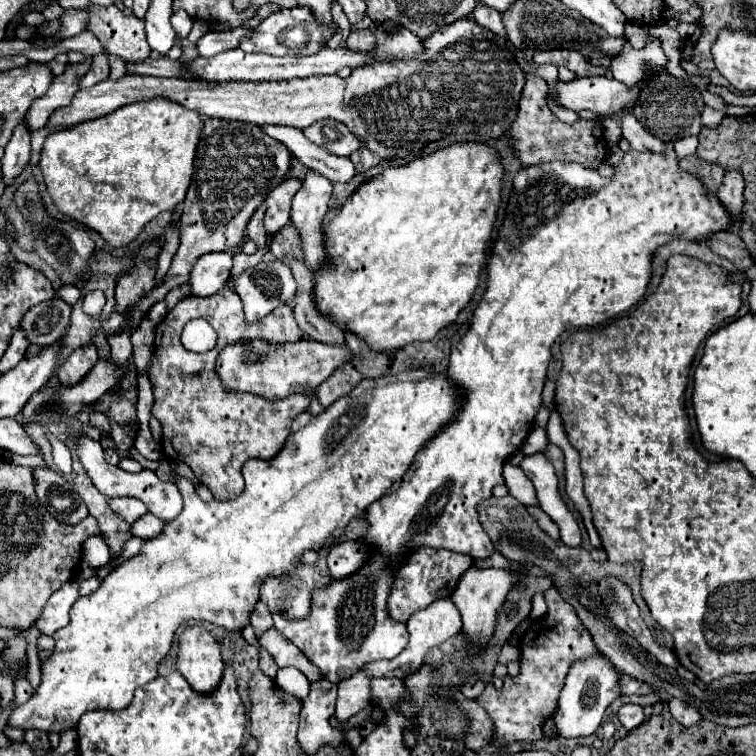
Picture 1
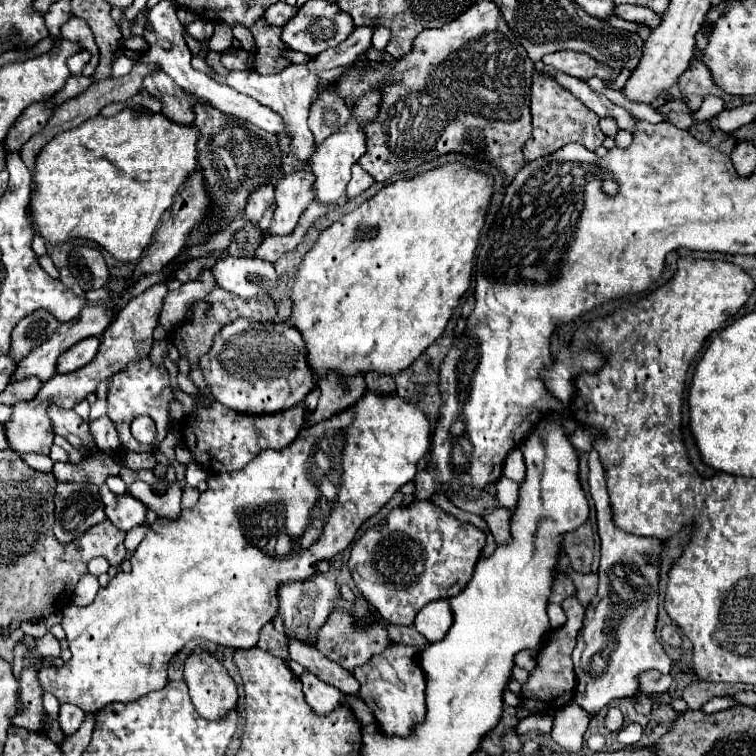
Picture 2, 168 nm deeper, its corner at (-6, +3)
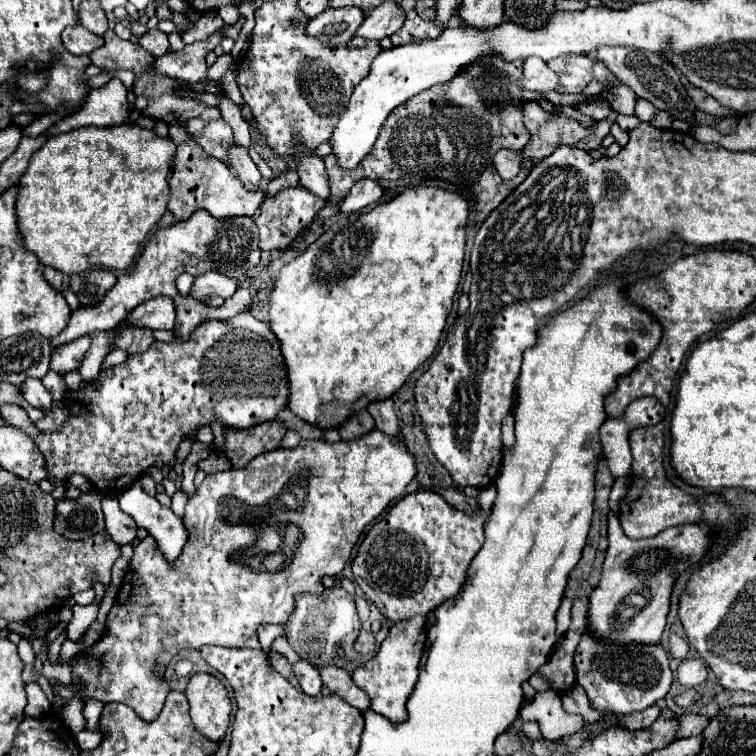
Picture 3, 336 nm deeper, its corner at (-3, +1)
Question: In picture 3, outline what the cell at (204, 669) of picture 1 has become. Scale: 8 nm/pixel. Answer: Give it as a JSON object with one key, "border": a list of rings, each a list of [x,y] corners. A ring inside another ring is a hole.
{"border":[[[194,673],[186,685],[194,727],[212,741],[222,741],[232,713],[226,687],[208,673]]]}

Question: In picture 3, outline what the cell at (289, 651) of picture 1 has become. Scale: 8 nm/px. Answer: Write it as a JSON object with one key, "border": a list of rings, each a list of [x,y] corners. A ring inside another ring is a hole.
{"border":[[[322,665],[318,667],[318,671],[326,689],[330,689],[332,693],[338,693],[346,703],[350,703],[352,707],[360,711],[368,709],[368,695],[360,687],[354,685],[354,681],[344,669],[336,665]]]}

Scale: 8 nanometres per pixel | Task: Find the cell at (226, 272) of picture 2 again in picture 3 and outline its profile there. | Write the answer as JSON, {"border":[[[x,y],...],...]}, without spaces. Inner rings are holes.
{"border":[[[208,271],[200,277],[196,277],[196,281],[190,289],[190,295],[194,299],[202,299],[202,297],[208,297],[208,295],[220,295],[222,299],[228,299],[236,293],[236,289],[238,289],[238,279],[226,277],[222,273]]]}

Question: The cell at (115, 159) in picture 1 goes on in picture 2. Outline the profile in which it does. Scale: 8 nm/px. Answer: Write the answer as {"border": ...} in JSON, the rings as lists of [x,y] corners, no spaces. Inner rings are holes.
{"border":[[[129,107],[113,117],[97,115],[75,129],[59,133],[39,151],[33,169],[35,191],[29,213],[37,233],[51,245],[67,243],[69,239],[89,239],[109,251],[117,261],[137,263],[149,247],[161,215],[173,205],[177,189],[197,167],[197,139],[199,131],[195,127],[173,123],[161,113],[135,117]]]}

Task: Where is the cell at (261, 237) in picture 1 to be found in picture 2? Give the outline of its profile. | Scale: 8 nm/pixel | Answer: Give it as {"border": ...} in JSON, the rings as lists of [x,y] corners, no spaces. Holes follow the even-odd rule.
{"border":[[[263,185],[263,187],[259,187],[259,191],[251,193],[251,199],[247,199],[243,215],[251,223],[257,223],[263,217],[265,209],[271,205],[271,201],[273,201],[273,185]]]}

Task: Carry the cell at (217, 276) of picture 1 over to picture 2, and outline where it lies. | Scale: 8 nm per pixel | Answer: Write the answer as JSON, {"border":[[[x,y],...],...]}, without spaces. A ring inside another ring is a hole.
{"border":[[[205,269],[199,281],[195,281],[195,283],[189,281],[189,283],[183,283],[181,289],[169,291],[165,295],[165,299],[163,299],[163,307],[161,307],[161,315],[159,315],[159,325],[165,331],[173,331],[179,323],[183,323],[185,311],[191,305],[195,305],[195,301],[205,299],[211,293],[213,287],[215,287],[215,283],[213,283],[211,271]]]}

